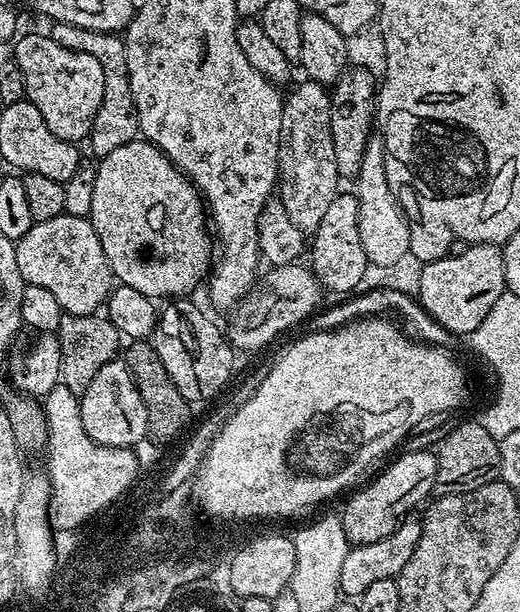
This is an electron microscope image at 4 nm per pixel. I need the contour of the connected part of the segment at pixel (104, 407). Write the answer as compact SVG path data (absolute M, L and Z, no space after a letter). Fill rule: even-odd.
M121 358L108 361L108 365L104 365L81 392L80 417L84 421L84 433L100 445L134 449L141 439L147 438L148 412L144 410L144 401L140 401L132 373Z

